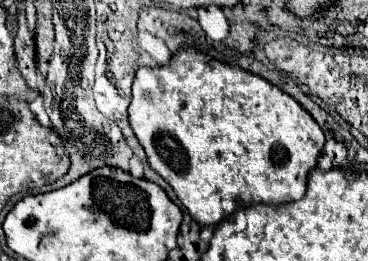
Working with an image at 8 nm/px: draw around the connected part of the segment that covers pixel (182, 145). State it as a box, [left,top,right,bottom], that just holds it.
[128,46,324,226]

